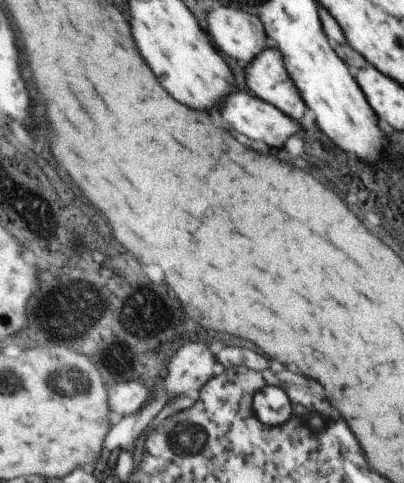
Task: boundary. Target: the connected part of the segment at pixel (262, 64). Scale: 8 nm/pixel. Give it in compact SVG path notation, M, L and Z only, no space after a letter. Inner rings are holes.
M268 48L248 67L250 91L285 114L302 121L304 113L310 109L294 83L280 48Z

